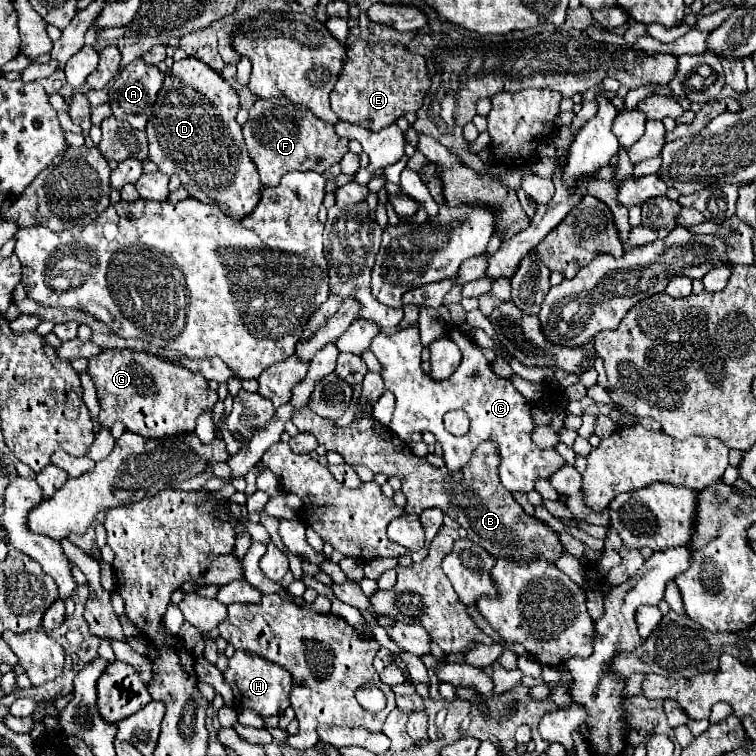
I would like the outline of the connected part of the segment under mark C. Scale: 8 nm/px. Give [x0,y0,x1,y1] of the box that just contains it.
[372,328,566,492]

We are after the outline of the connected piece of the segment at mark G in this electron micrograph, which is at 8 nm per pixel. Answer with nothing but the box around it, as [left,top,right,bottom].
[86,350,218,438]

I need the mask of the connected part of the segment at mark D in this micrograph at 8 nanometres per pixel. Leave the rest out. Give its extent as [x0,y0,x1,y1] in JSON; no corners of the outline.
[146,58,262,218]

